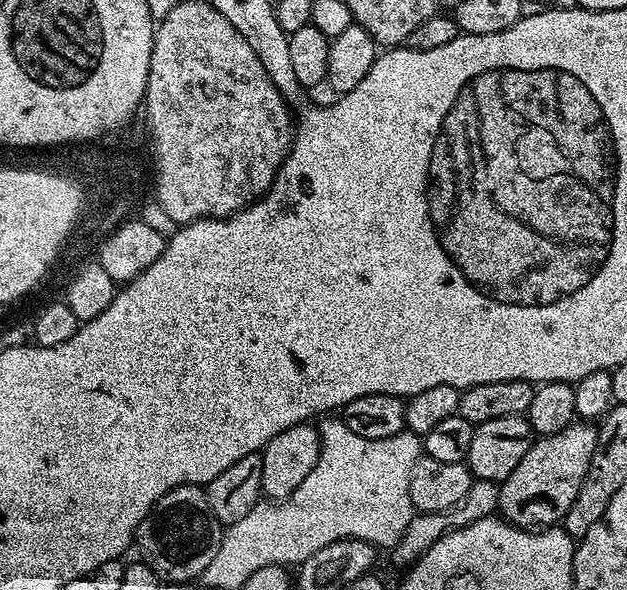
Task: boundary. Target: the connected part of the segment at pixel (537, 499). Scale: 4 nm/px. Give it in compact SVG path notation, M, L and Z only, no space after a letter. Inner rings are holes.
M574 422L559 430L559 434L534 439L527 454L523 454L523 462L519 462L507 479L501 481L497 490L497 512L518 528L540 530L546 526L560 525L567 510L571 510L571 502L575 502L575 494L579 494L579 486L591 466L596 445L597 428L589 422Z

